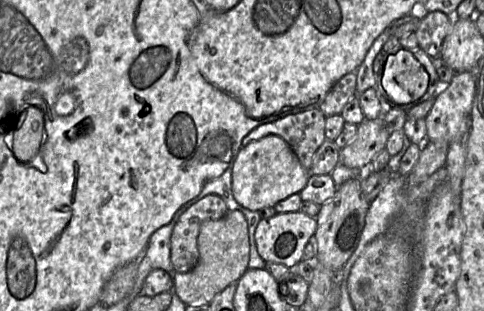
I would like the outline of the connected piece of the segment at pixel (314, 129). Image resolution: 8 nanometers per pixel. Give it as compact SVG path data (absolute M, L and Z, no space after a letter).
M319 108L289 115L253 129L242 140L242 147L265 136L277 135L291 147L301 165L309 170L315 152L326 140L325 119Z

